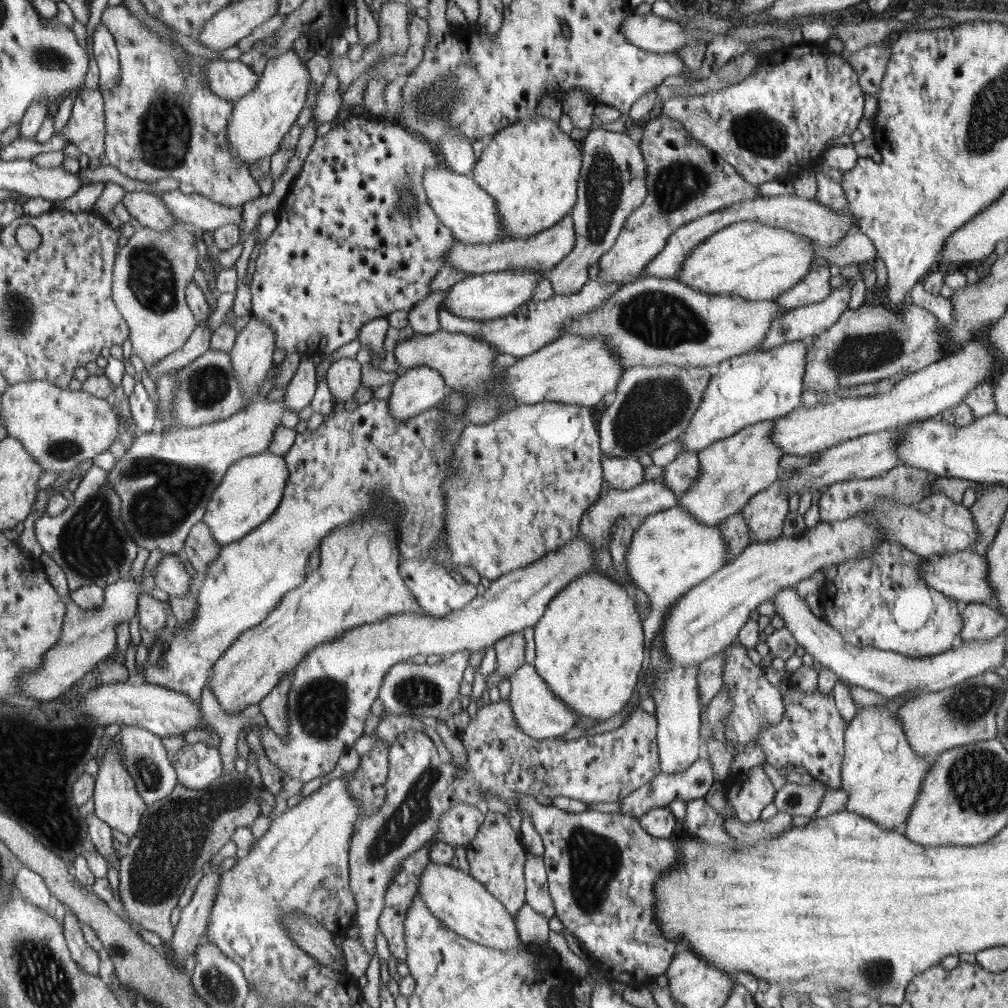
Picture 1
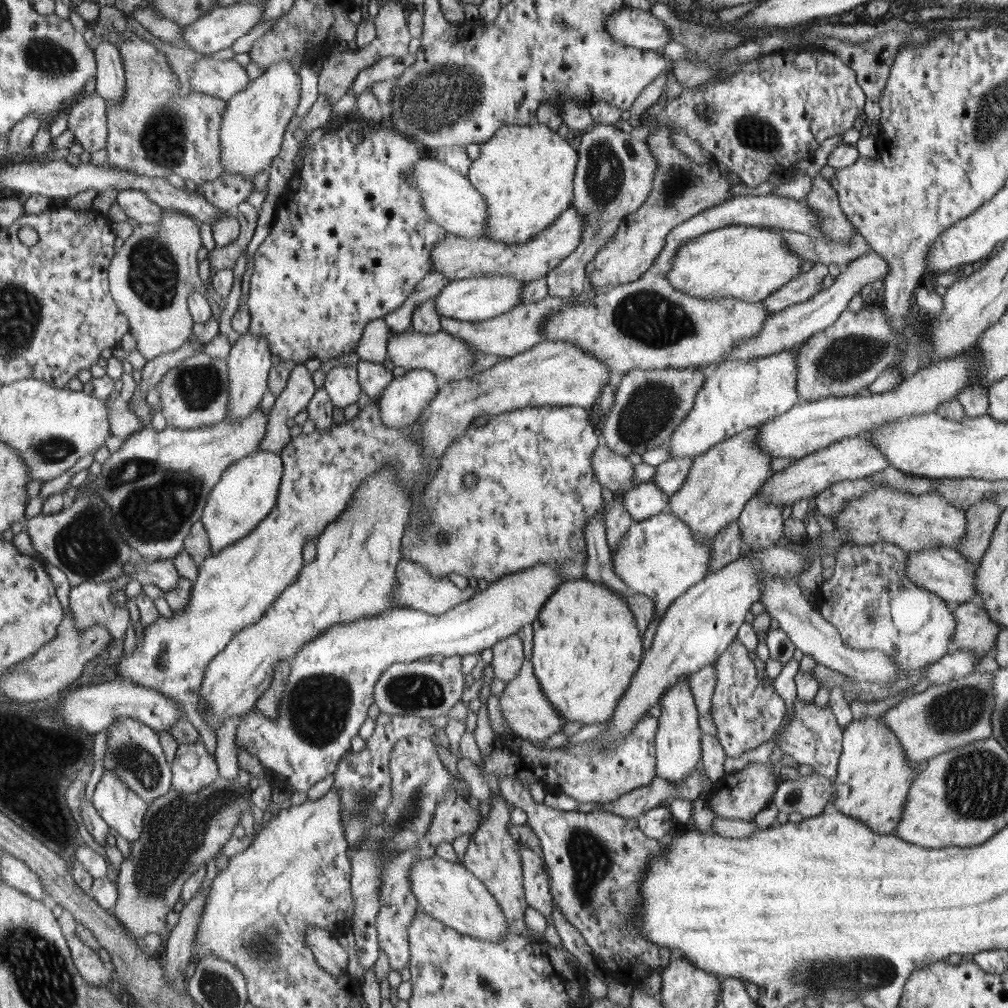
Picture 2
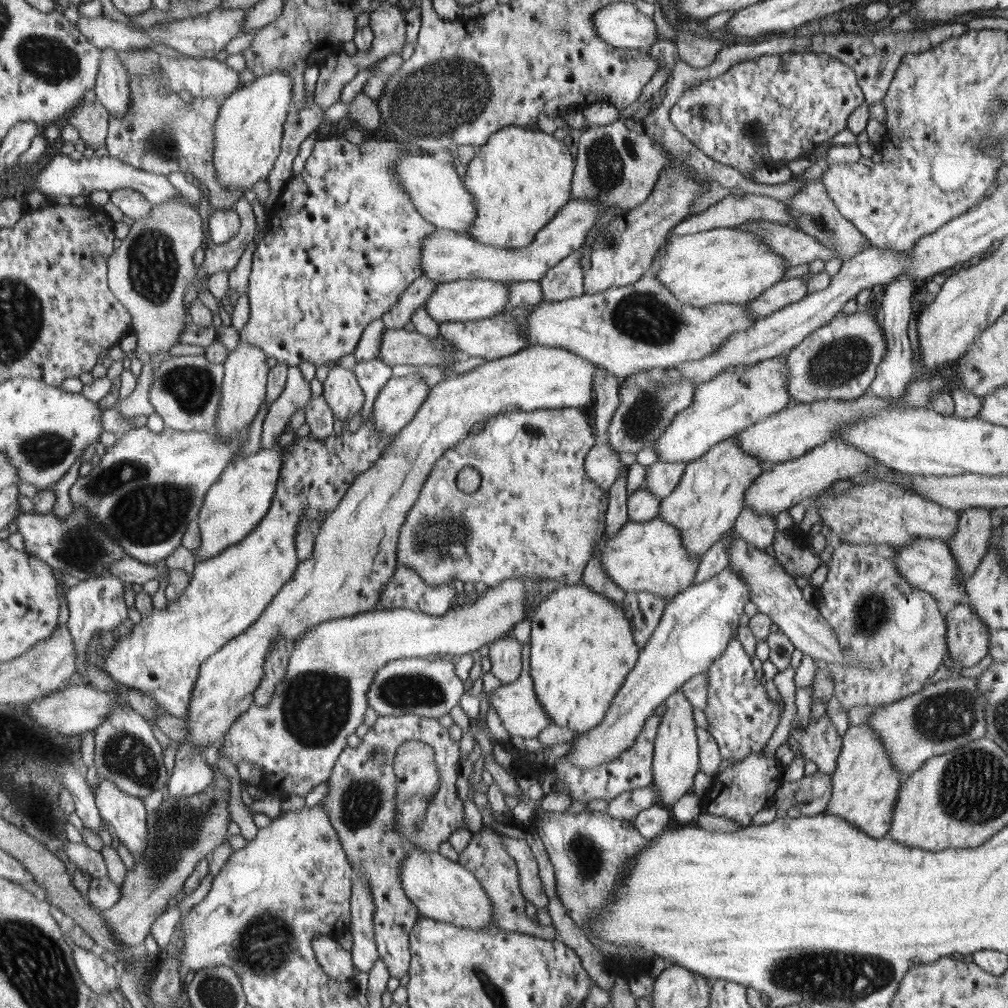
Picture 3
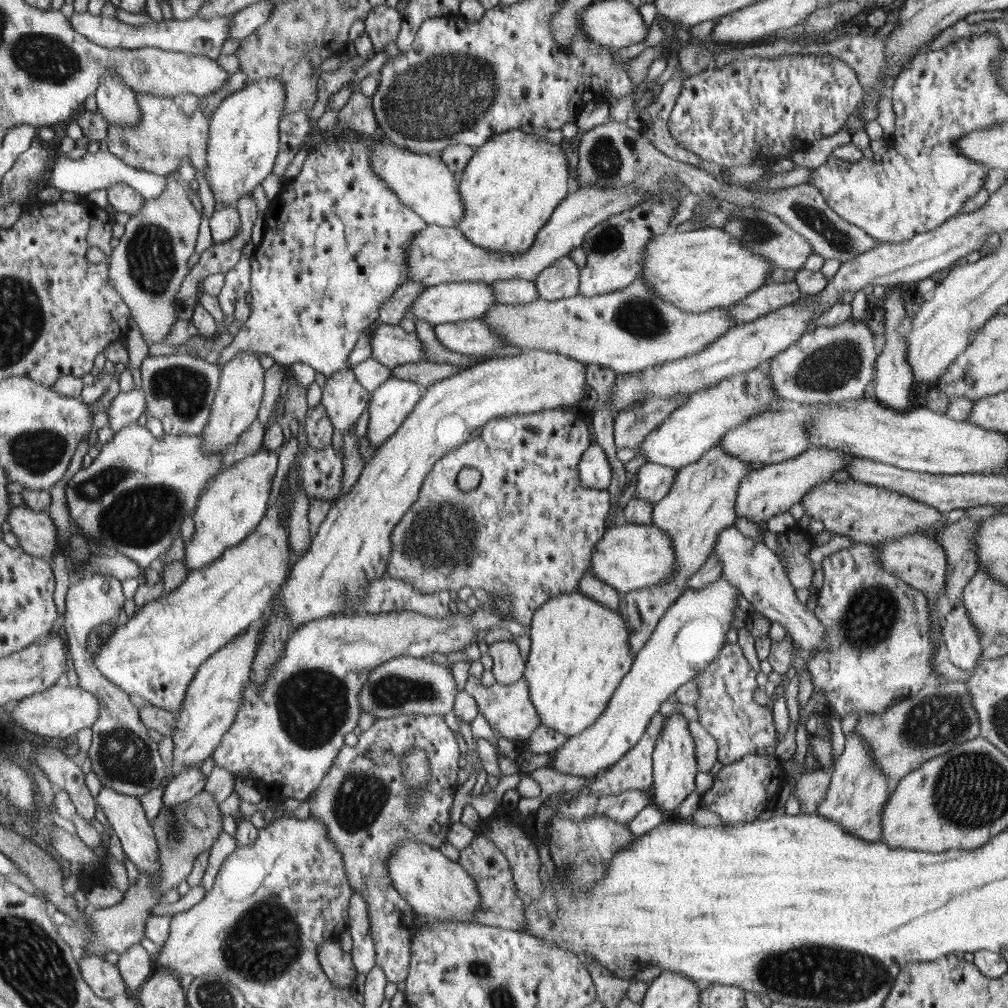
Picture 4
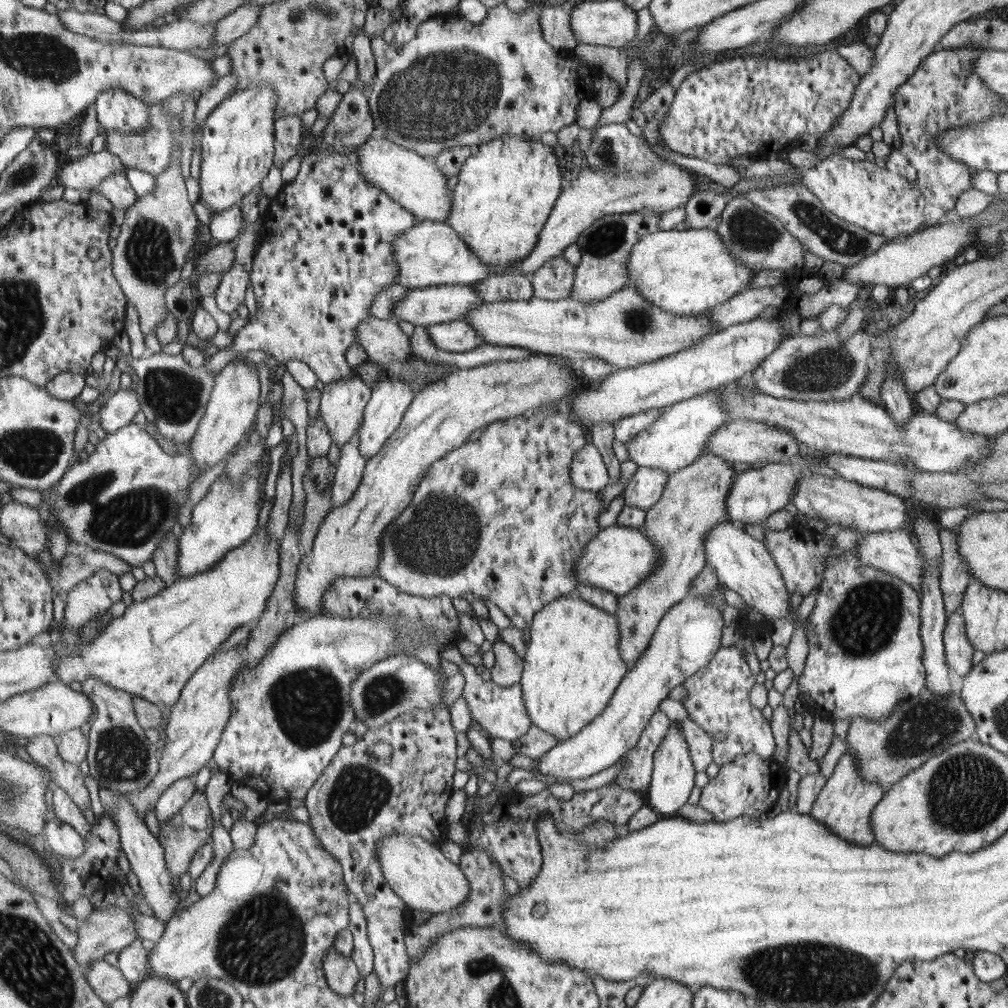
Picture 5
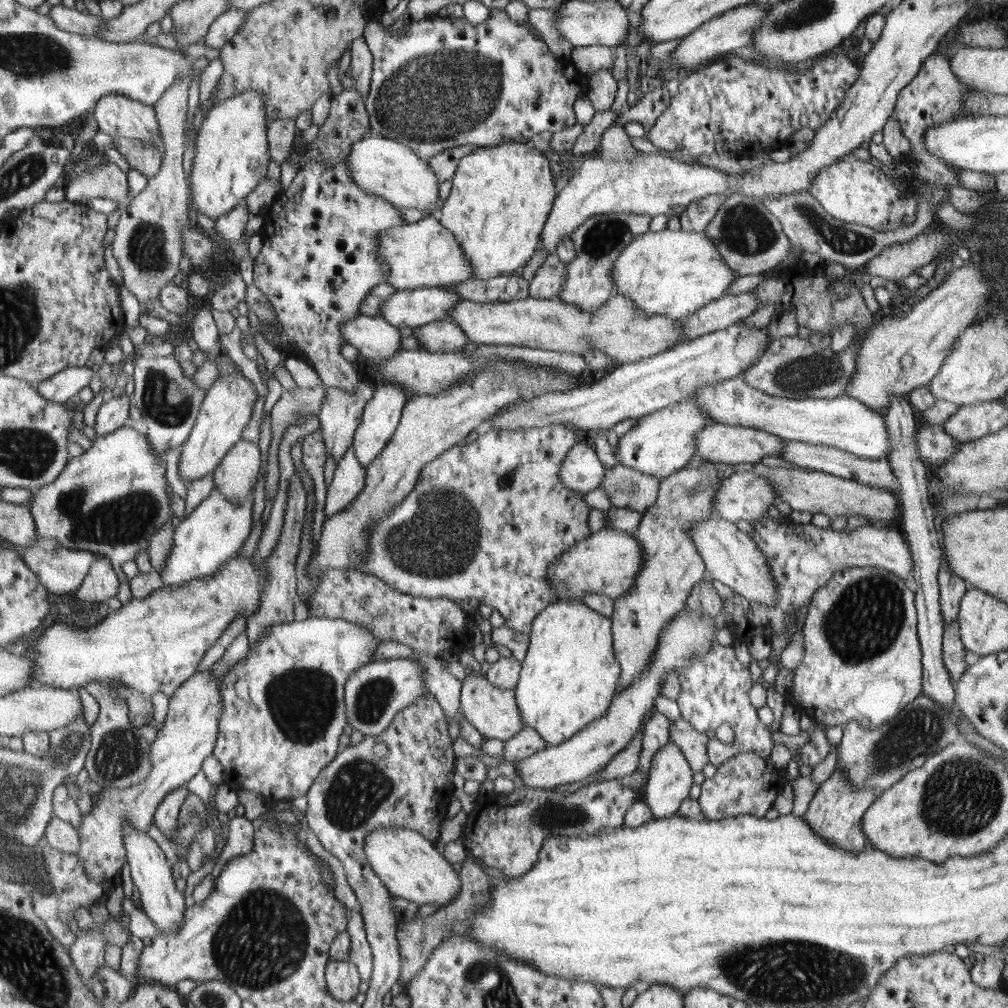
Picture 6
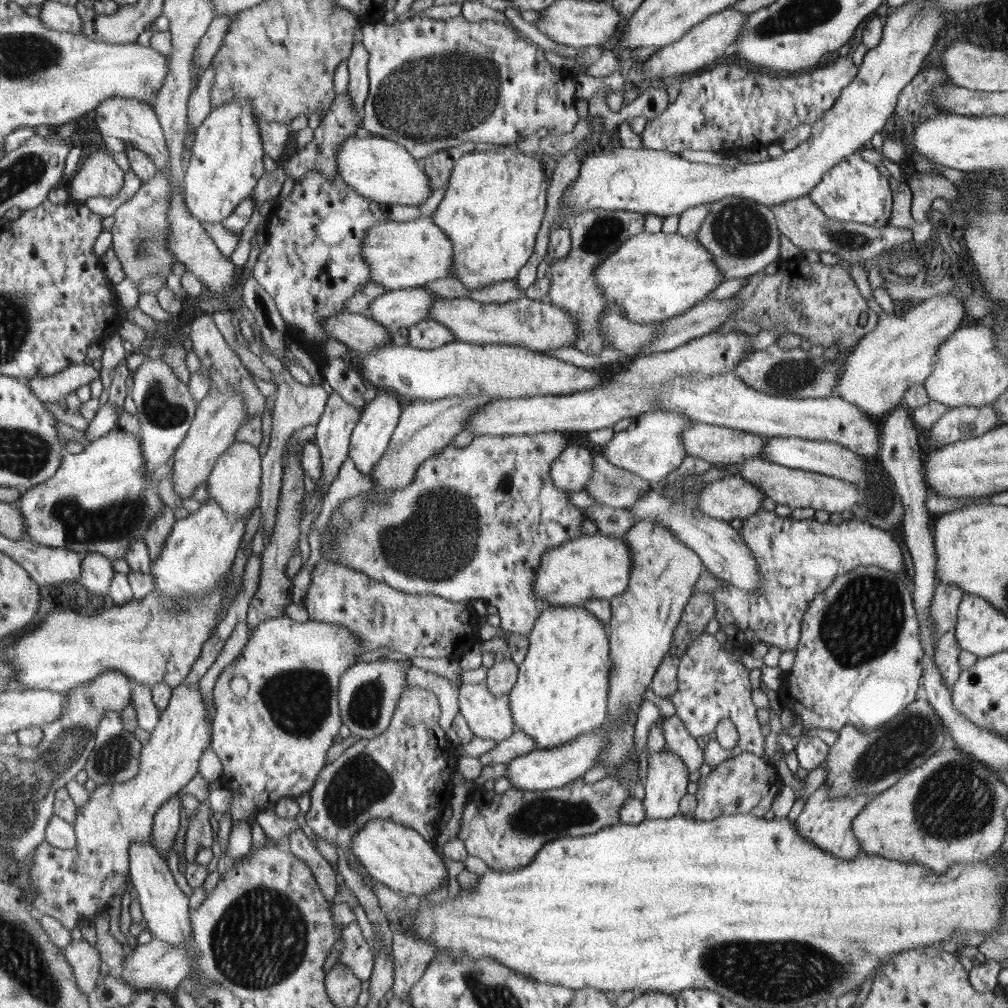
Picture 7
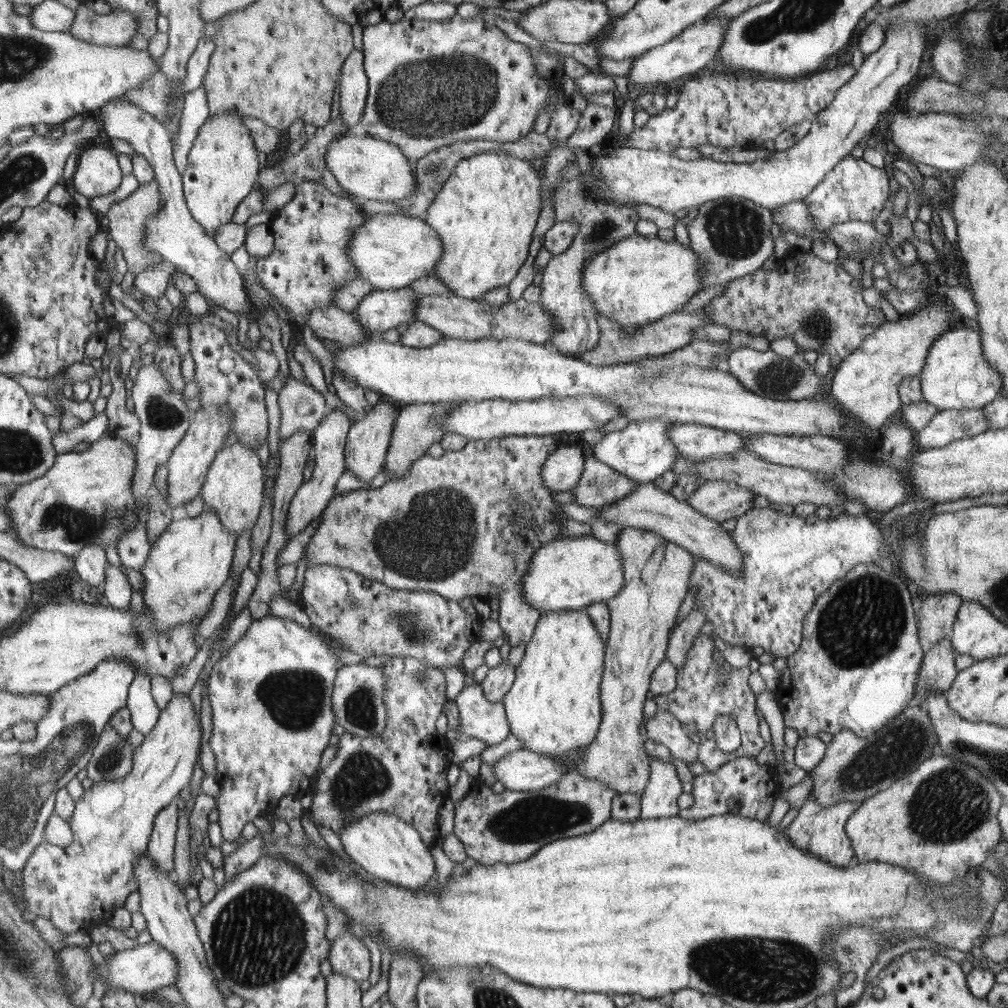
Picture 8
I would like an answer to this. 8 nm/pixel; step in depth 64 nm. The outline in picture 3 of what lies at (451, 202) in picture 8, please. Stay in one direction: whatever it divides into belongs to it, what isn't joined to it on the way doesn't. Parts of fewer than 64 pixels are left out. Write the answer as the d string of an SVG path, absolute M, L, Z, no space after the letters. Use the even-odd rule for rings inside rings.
M510 125L497 130L485 145L477 148L477 155L469 162L464 182L473 194L477 204L477 216L471 228L466 230L468 236L490 246L522 248L528 246L557 216L559 210L570 201L570 184L573 184L572 170L574 158L568 148L554 136L544 133L540 128L527 129Z

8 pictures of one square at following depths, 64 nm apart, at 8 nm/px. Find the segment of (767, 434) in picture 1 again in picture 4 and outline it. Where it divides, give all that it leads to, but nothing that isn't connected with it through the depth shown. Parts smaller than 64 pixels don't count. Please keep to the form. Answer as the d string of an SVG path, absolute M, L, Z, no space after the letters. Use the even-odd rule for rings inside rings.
M714 445L698 461L680 468L668 494L653 505L650 523L669 534L670 544L677 556L677 572L663 584L623 594L618 612L629 627L631 651L635 656L636 652L648 644L666 609L688 588L687 580L712 554L719 534L728 526L736 524L738 514L735 502L739 488L743 478L749 476L752 470L749 462L727 453L720 445Z

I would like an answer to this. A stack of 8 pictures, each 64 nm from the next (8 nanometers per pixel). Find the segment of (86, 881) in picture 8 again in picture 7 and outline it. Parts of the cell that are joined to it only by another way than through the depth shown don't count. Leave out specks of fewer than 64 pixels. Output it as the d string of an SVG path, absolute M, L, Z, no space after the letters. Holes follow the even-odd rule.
M200 683L178 685L172 689L168 706L160 713L157 725L151 730L148 743L140 752L140 773L126 783L98 785L84 806L78 808L74 832L76 846L72 849L36 847L30 857L30 878L35 888L34 908L60 921L69 931L80 922L88 922L97 912L108 910L108 902L116 896L124 896L129 873L129 846L136 841L148 841L153 831L153 817L165 802L176 796L200 770L202 755L210 747L213 738L213 721L208 719L208 710L202 699Z

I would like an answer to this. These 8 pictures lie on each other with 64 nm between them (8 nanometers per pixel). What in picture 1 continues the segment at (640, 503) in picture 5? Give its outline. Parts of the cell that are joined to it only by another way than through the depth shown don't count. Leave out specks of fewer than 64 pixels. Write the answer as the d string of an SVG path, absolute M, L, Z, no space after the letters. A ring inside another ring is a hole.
M684 451L674 462L664 466L660 477L679 497L687 493L699 475L700 461L697 452Z

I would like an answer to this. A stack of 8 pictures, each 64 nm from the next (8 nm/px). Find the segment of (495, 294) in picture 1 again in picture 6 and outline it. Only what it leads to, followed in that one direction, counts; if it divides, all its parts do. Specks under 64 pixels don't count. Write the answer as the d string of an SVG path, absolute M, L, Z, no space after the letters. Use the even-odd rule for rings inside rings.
M422 287L397 291L382 303L378 317L385 318L398 330L428 325L429 322L448 319L448 313L463 300L440 287Z

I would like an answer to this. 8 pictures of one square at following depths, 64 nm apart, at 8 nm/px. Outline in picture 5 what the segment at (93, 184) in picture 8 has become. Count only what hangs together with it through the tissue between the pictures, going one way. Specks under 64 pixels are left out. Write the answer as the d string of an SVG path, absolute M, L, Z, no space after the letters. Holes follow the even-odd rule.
M115 172L90 190L65 189L63 199L71 203L86 202L92 193L104 195L113 204L113 208L118 208L118 210L128 210L137 204L140 197L130 186L125 174Z

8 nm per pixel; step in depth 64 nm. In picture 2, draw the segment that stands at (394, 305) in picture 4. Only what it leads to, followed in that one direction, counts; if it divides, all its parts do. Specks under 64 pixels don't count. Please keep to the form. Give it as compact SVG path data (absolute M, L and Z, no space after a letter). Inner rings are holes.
M431 272L426 275L400 308L386 314L386 317L383 318L386 326L390 328L390 331L406 332L411 325L414 310L420 304L424 304L426 300L438 297L438 294L442 293L444 287L448 286L450 282L450 278L446 278L440 272Z

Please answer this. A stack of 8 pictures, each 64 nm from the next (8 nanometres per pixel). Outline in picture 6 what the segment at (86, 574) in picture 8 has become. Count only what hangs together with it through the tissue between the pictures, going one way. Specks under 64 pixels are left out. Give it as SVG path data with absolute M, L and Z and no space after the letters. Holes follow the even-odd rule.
M101 557L92 563L88 574L74 594L77 597L78 606L84 608L87 604L92 606L106 603L108 598L117 596L118 587L118 576L112 569L110 560Z

